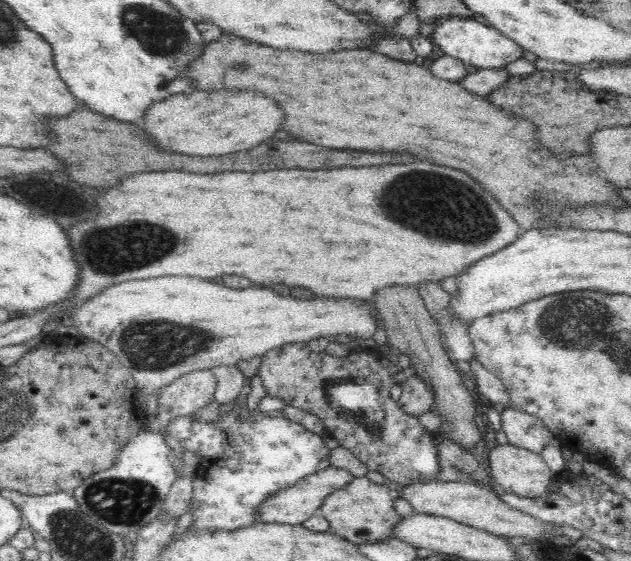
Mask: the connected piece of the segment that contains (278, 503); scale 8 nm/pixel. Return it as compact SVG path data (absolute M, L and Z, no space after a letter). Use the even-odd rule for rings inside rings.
M329 466L327 469L321 469L311 475L301 477L297 483L285 487L285 489L277 489L271 497L265 497L265 501L261 505L257 505L257 521L263 523L279 523L289 525L299 525L303 523L307 517L311 517L319 510L321 501L325 497L337 489L341 489L343 485L347 485L354 475L345 469Z

